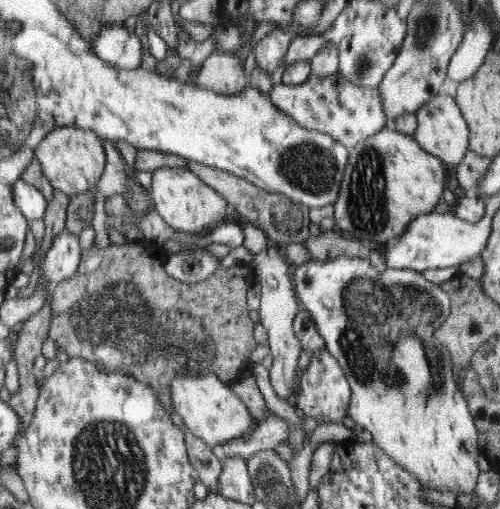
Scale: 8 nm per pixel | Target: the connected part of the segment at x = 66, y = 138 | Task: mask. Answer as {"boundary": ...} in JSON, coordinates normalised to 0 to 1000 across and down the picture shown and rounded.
{"boundary":[[[152,248],[104,257],[72,289],[70,303],[84,340],[96,350],[106,371],[132,377],[136,387],[188,371],[200,344],[208,340],[208,316],[214,316],[214,299],[204,289],[198,265],[192,265],[190,257]]]}

